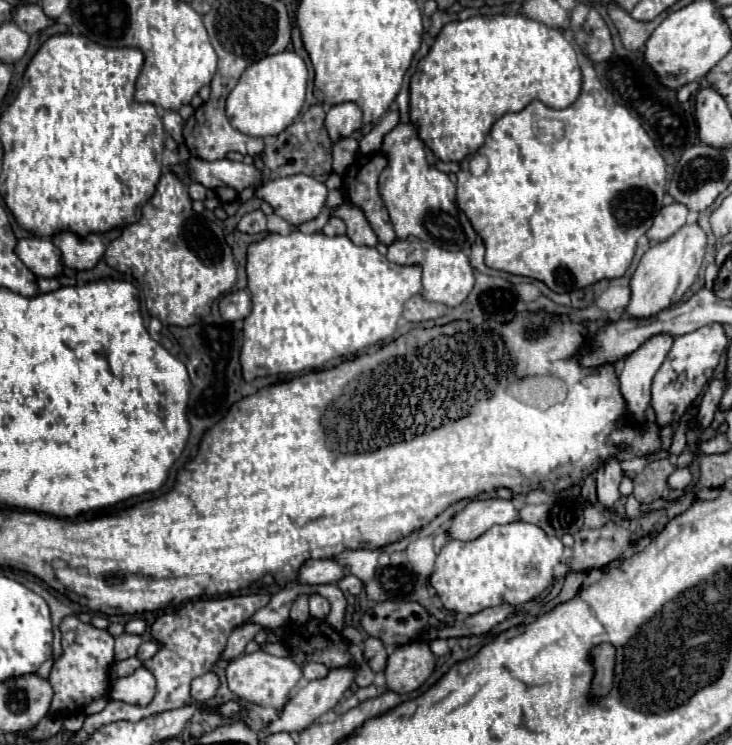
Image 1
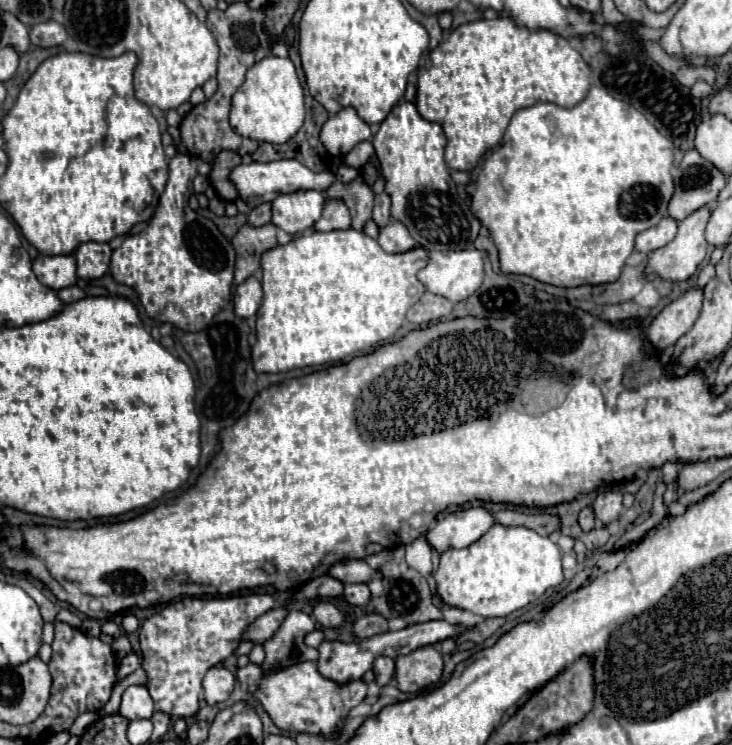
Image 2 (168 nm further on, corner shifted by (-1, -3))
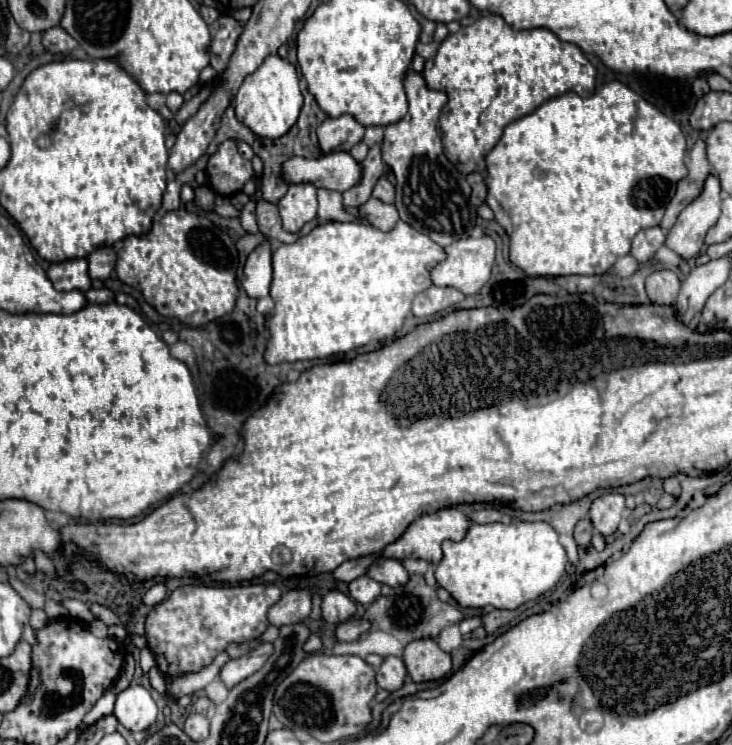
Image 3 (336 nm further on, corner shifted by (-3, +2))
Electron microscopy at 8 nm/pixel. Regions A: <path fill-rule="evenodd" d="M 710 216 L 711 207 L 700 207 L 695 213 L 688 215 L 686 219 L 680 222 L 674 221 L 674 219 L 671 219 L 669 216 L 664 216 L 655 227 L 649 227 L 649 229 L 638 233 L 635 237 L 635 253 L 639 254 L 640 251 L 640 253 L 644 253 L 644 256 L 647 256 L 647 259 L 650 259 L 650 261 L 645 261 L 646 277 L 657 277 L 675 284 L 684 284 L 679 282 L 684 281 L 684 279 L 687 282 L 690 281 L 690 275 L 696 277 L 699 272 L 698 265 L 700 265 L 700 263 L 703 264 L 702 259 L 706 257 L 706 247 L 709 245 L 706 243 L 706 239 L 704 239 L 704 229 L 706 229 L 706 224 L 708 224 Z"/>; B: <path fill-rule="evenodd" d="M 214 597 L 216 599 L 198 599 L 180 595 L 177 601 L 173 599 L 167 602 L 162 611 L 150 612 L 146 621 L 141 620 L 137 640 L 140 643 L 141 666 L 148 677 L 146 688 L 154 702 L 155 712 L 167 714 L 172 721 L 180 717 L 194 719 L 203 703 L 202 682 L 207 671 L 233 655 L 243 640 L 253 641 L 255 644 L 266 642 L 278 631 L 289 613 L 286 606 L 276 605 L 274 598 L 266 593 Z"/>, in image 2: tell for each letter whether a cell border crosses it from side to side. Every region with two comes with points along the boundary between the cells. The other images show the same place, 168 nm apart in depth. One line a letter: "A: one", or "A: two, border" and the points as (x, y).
A: two, border (678, 222), (675, 235), (666, 244), (659, 246), (647, 256)
B: two, border (276, 605), (260, 614), (246, 628), (243, 632), (243, 639)

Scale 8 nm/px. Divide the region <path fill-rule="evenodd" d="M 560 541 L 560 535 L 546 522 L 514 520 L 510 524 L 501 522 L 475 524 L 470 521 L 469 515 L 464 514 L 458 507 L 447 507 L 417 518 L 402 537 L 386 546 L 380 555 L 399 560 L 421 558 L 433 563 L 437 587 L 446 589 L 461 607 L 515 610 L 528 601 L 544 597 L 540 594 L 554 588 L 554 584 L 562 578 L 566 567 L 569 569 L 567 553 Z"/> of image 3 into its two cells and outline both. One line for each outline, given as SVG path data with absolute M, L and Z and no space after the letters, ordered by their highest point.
M458 507L442 508L436 512L424 514L410 524L410 527L407 528L399 540L386 546L380 555L382 555L382 557L399 560L404 558L421 558L428 563L438 565L438 562L440 562L443 557L442 543L446 540L458 542L464 539L471 524L473 524L473 522L470 521L469 515L464 514Z
M514 520L510 524L473 523L464 539L458 542L446 540L442 543L443 557L438 565L435 565L437 587L446 589L451 598L464 608L493 607L500 610L515 610L528 601L544 597L540 594L554 588L566 567L569 569L567 553L560 541L560 535L546 522Z

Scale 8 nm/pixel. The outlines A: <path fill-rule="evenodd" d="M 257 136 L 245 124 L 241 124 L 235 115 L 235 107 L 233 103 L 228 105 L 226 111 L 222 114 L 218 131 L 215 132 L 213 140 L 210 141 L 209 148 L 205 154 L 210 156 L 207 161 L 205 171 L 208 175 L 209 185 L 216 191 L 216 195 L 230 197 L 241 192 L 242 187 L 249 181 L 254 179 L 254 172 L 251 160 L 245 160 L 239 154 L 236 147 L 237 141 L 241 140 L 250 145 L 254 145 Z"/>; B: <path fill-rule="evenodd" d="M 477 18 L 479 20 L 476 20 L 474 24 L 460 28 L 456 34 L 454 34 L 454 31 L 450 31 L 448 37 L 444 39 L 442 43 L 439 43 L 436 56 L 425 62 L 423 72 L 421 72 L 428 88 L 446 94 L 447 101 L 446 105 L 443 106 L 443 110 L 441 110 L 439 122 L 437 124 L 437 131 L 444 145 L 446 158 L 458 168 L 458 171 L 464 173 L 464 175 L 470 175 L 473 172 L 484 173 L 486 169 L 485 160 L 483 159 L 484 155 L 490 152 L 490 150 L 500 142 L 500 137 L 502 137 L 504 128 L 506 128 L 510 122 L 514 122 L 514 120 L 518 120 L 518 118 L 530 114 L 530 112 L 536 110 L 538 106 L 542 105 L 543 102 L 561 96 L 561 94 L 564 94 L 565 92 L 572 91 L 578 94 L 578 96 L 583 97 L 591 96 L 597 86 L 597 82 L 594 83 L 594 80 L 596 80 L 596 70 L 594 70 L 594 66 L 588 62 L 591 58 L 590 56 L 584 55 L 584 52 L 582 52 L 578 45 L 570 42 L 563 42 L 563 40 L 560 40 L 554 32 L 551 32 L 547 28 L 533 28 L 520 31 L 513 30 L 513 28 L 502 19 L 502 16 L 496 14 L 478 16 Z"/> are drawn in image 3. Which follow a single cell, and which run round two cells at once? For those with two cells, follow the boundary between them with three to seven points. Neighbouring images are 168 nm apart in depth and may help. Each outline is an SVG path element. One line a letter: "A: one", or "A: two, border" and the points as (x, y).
A: two, border (236, 141), (230, 138), (226, 139), (211, 156)
B: one

